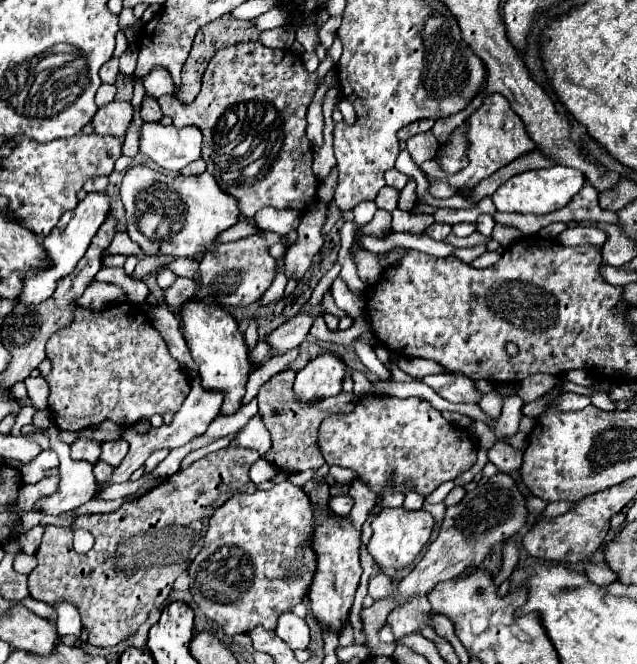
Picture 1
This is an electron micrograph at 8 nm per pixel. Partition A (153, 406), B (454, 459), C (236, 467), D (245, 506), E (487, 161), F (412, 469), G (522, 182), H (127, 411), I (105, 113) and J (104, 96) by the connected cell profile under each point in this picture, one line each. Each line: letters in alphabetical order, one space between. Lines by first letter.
A H
B F
C
D
E
G
I
J

